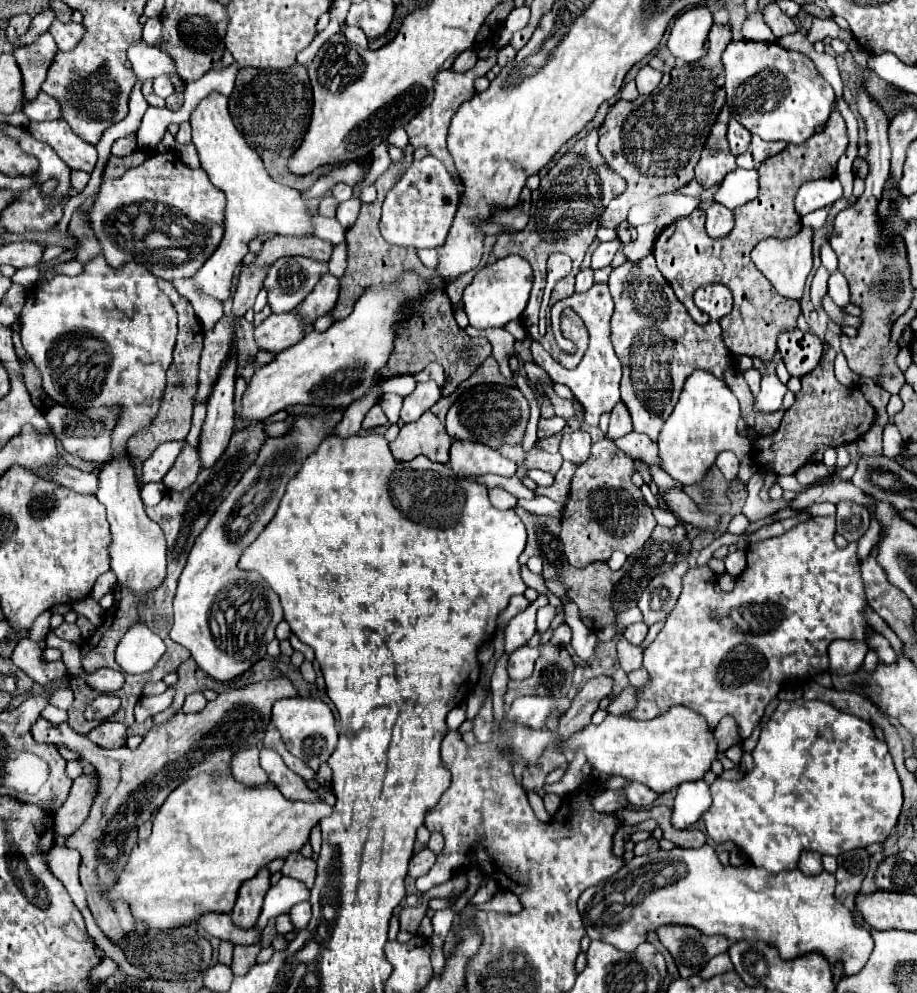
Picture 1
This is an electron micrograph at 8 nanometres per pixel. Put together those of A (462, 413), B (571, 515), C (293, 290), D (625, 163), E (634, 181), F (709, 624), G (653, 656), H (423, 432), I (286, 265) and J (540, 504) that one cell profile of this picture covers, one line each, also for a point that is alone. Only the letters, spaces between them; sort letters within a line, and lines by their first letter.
A
B
C I
D E
F G
H
J

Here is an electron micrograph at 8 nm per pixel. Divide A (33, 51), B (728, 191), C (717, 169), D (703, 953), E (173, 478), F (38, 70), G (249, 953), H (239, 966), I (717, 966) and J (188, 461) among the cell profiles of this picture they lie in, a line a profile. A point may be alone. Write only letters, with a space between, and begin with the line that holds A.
A F
B
C
D
E J
G H
I

